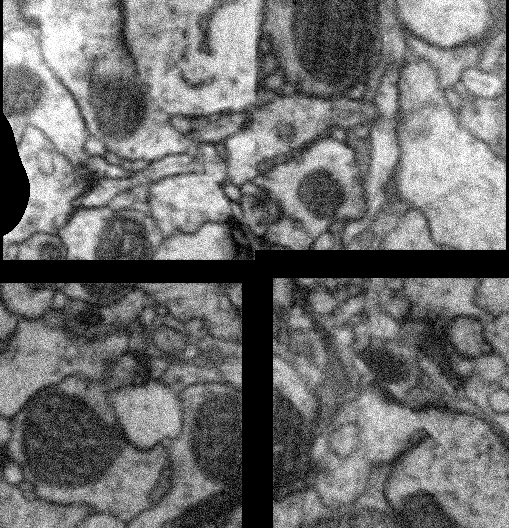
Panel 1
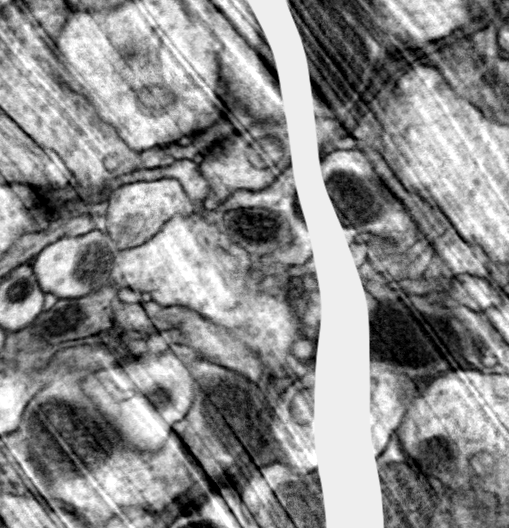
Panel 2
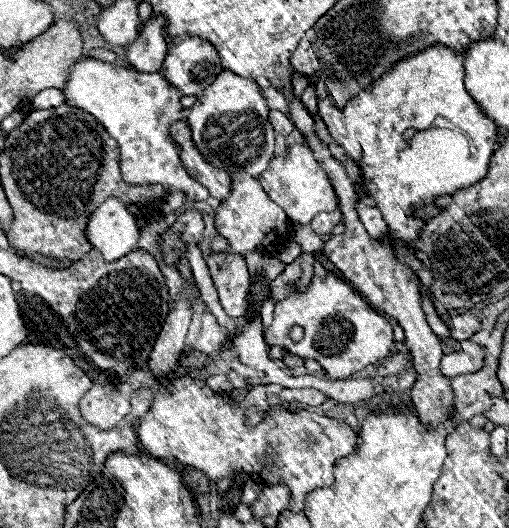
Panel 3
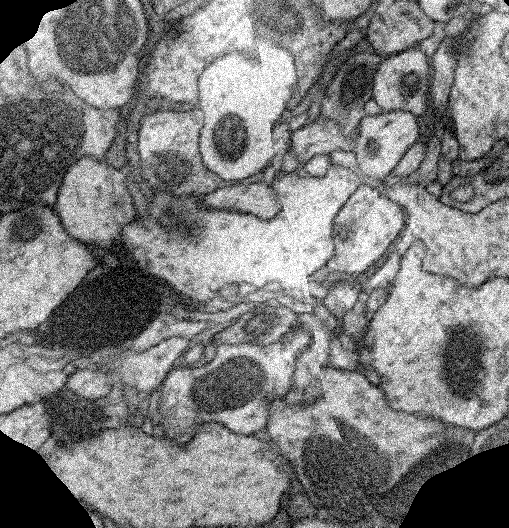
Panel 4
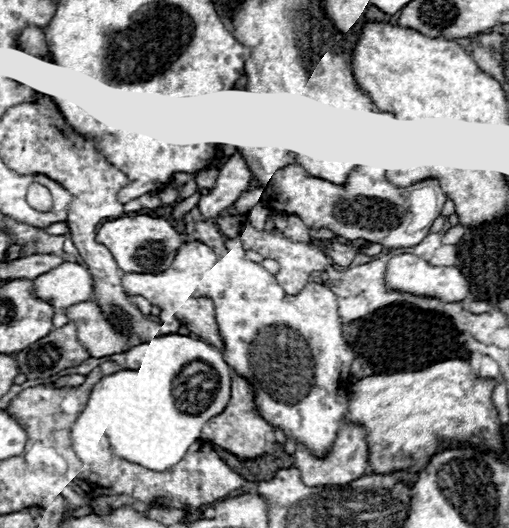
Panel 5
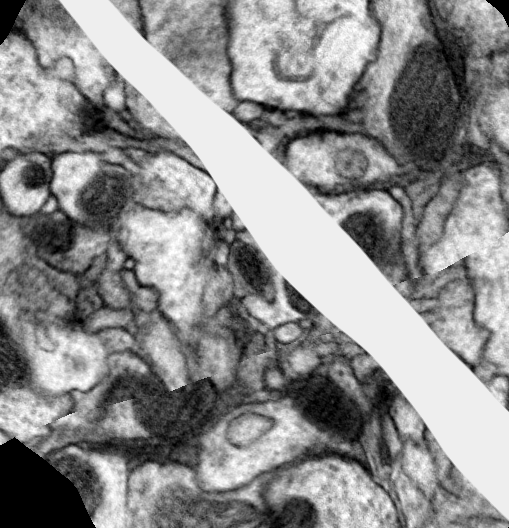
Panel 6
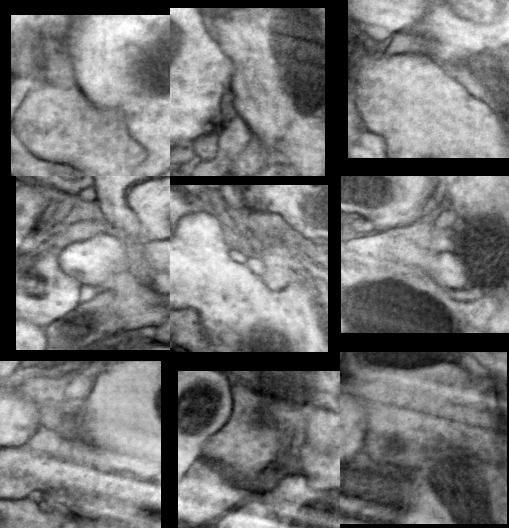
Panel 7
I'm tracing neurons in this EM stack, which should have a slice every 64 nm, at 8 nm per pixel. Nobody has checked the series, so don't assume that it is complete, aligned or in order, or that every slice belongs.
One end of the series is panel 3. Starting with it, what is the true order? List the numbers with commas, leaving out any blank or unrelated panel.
3, 1, 6, 2, 4, 7, 5

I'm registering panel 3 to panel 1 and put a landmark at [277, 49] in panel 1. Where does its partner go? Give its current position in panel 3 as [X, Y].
[435, 212]

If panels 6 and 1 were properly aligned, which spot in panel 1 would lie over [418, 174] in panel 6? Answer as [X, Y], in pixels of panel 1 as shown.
[352, 106]

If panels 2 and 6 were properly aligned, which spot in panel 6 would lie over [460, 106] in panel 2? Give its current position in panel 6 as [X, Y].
[500, 223]

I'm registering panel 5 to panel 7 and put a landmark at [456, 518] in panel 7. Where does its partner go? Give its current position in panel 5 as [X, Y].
[464, 521]

